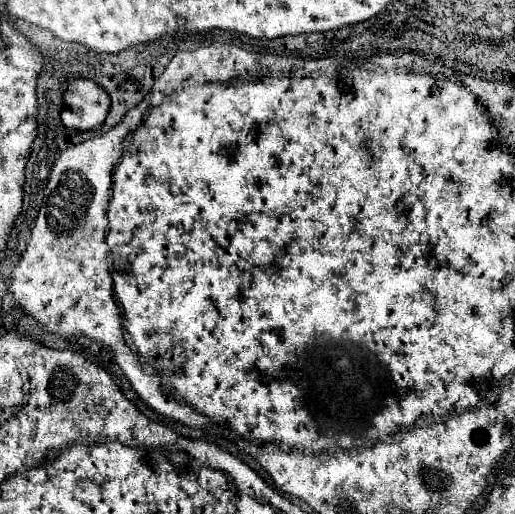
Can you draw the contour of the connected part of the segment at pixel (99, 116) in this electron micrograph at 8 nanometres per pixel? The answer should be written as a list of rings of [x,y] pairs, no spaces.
[[[75,79],[65,91],[65,109],[61,113],[63,125],[75,131],[99,129],[105,123],[109,105],[111,99],[101,85],[89,79]]]

